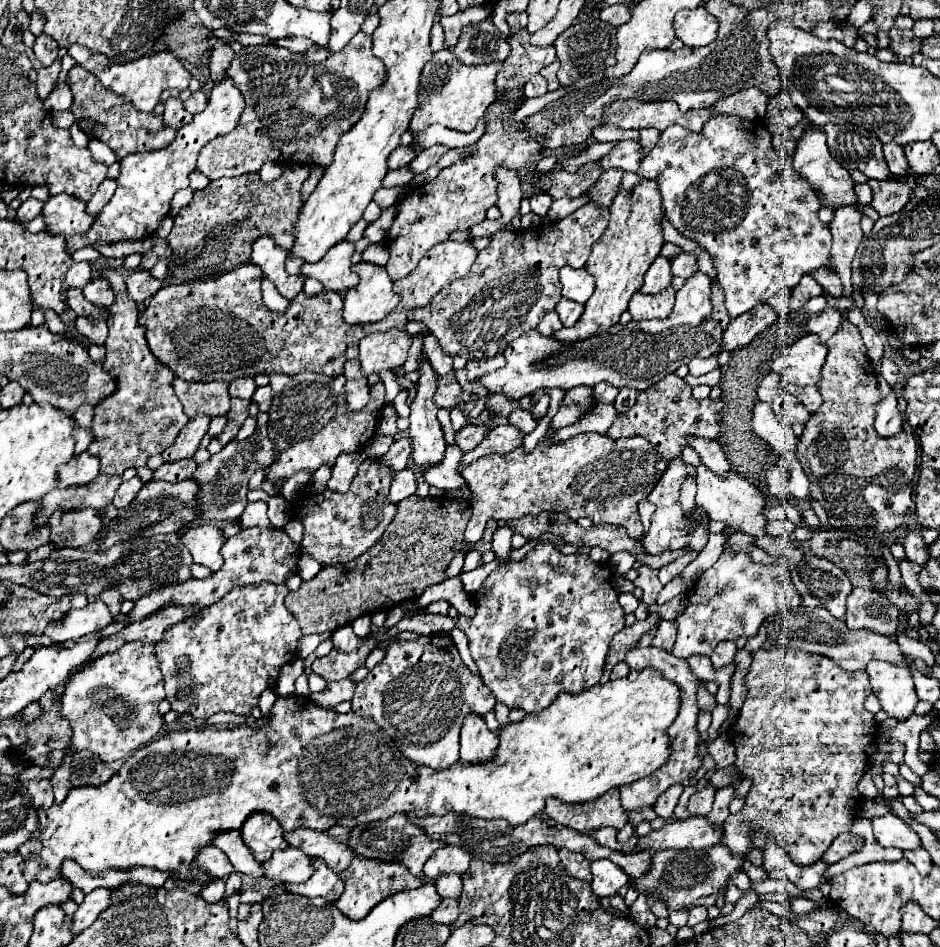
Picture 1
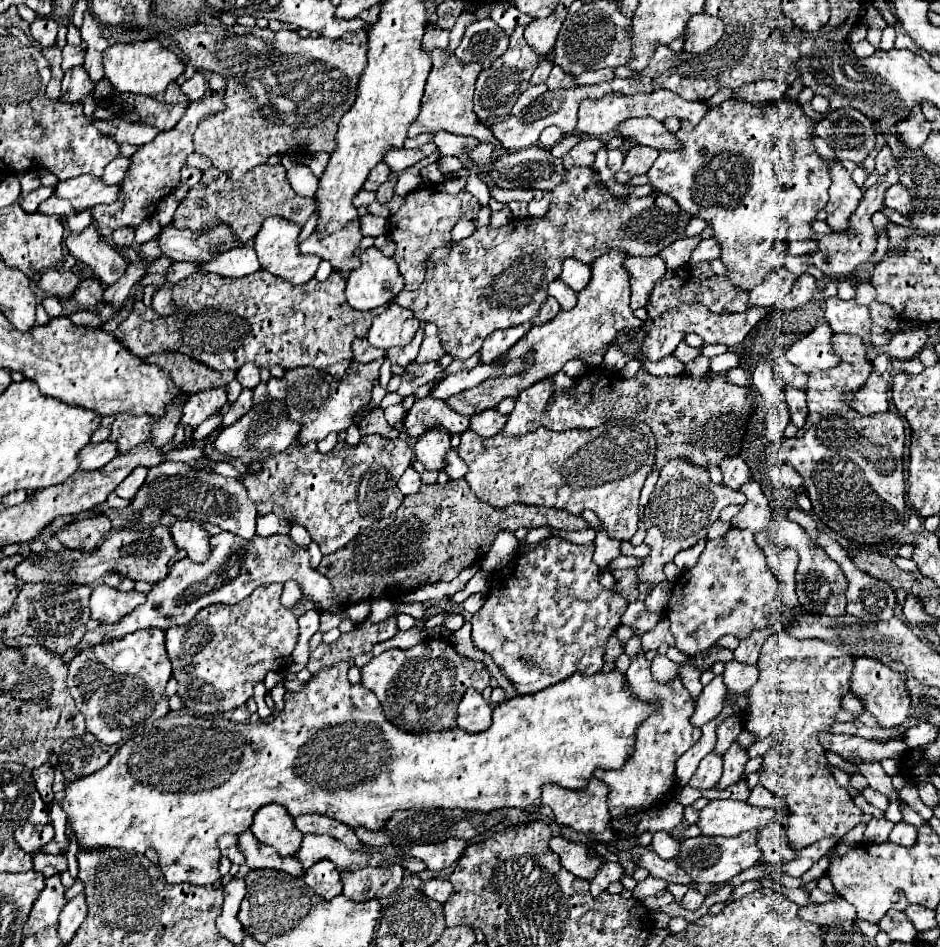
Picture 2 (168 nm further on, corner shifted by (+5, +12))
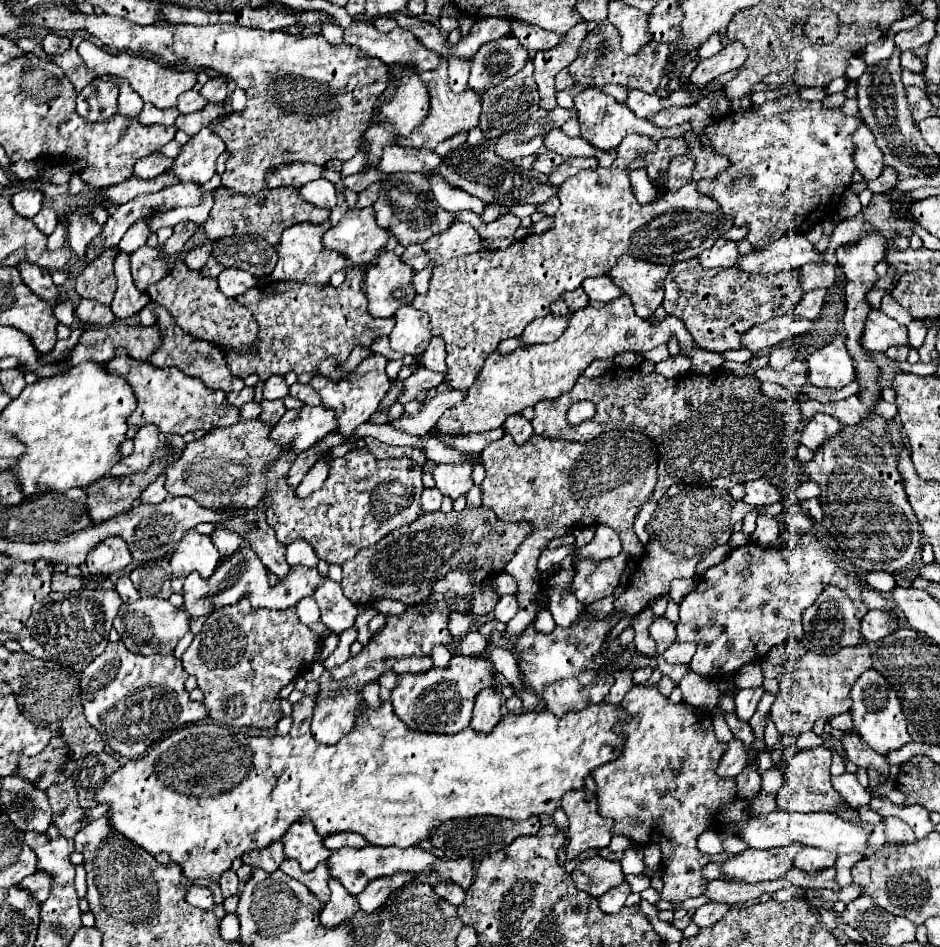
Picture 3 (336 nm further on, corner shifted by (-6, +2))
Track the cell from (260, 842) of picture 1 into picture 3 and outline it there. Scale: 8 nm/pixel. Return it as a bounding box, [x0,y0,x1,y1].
[283,818,331,872]

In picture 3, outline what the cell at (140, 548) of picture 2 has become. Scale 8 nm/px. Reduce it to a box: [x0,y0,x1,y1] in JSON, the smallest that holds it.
[51,572,83,592]

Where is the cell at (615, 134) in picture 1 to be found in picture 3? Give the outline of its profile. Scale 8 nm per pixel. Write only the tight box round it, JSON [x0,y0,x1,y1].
[689,146,731,180]

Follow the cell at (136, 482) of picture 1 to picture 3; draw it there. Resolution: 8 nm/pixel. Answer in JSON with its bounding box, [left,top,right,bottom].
[141,476,167,504]

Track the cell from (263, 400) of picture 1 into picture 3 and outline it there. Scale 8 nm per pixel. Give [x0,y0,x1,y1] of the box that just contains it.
[291,382,321,406]

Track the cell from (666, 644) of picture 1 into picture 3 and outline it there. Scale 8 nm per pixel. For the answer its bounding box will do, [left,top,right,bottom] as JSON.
[663,642,697,666]

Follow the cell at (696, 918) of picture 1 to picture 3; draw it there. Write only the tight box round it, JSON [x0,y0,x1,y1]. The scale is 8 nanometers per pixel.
[693,902,731,928]

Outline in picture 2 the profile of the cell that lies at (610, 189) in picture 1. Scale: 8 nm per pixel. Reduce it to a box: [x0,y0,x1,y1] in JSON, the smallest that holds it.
[614,146,656,182]

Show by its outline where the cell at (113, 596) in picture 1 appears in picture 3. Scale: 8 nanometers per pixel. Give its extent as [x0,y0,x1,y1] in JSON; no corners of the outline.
[115,574,139,602]

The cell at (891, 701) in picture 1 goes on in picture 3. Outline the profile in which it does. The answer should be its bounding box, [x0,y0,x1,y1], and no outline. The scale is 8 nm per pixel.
[851,670,911,756]

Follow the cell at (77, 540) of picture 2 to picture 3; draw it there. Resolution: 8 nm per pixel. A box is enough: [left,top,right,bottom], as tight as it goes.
[87,536,131,576]

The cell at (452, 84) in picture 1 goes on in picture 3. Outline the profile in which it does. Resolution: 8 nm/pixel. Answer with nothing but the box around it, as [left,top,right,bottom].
[395,57,481,150]

